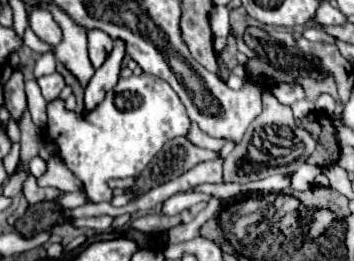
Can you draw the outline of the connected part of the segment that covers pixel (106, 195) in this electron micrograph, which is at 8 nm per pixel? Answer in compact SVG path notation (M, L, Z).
M139 74L129 78L119 78L117 86L111 88L103 102L97 104L93 110L75 114L73 110L65 110L65 102L55 98L47 104L47 132L45 142L51 142L57 148L59 158L67 164L67 168L83 182L83 190L87 192L92 203L111 202L113 191L108 182L111 178L129 178L141 174L141 170L151 162L151 158L163 148L165 142L185 136L189 130L189 116L185 106L181 104L175 90L161 78L153 74Z

